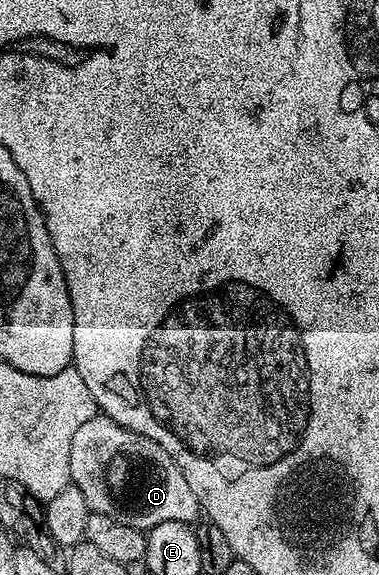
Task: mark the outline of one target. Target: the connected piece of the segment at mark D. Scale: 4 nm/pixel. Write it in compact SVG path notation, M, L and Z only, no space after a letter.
M103 416L86 420L86 424L82 424L82 428L78 428L74 435L74 441L70 444L70 476L71 485L76 486L82 496L86 496L91 513L105 514L145 532L167 522L192 524L202 514L194 492L190 492L190 484L186 484L186 476L182 476L178 464L158 443Z

